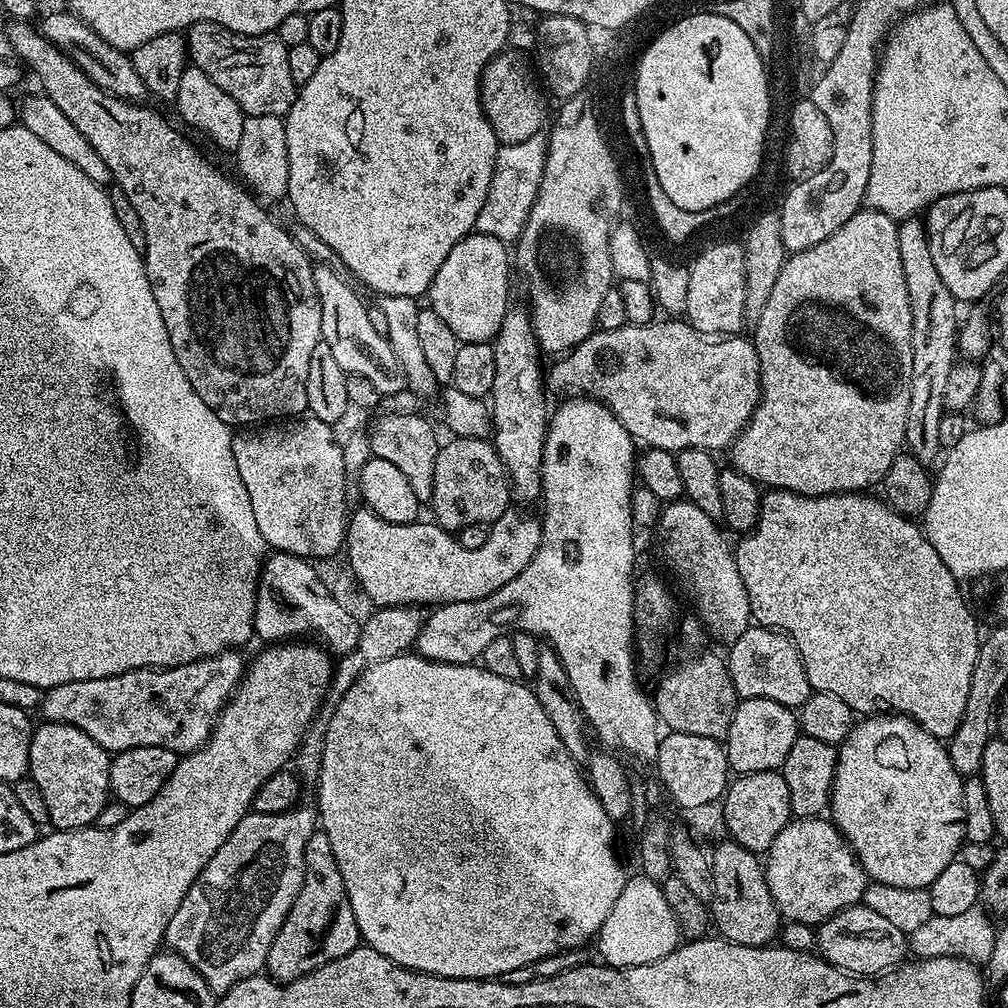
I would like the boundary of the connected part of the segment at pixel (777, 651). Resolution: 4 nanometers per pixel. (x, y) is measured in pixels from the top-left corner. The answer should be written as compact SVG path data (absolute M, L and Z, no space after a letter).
M749 626L727 650L729 676L740 698L770 698L770 702L778 702L787 708L799 710L812 696L814 690L806 678L802 658L787 634L777 632L774 628Z

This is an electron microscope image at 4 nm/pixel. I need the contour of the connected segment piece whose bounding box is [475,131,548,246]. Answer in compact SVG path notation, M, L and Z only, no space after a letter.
M543 131L536 132L524 142L503 145L497 151L490 190L476 219L477 233L498 238L505 246L515 245L520 239L522 230L526 226L526 218L536 201L547 157L548 137Z

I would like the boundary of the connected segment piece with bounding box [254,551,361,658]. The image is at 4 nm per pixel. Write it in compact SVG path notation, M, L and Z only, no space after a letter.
M273 551L264 561L260 570L260 581L256 587L256 609L254 610L254 632L257 637L268 640L264 642L276 642L281 638L288 638L291 632L317 632L319 643L333 657L339 658L346 655L360 637L361 621L355 620L347 607L339 604L327 592L326 586L318 580L313 565L305 557L291 556L288 552Z

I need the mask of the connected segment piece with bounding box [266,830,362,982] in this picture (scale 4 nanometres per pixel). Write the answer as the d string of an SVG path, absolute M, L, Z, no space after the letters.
M323 830L310 834L304 851L302 886L270 946L267 975L281 982L297 980L361 947L358 922L350 910L350 898L342 882L342 870L334 858L330 838Z

